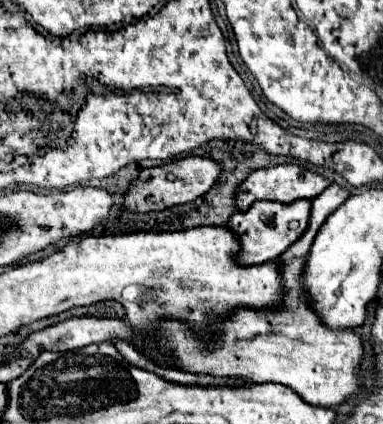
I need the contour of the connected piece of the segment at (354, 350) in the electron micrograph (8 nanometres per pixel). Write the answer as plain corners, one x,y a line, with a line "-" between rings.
330,184
320,196
312,200
312,214
310,214
310,224
300,236
292,248
288,248
282,258
282,280
286,284
286,300
282,306
282,312
238,312
238,316
230,316
218,332
214,332
214,344
202,342
194,336
194,332
186,332
182,324
162,324
162,342
168,344
170,354
178,360
178,368
194,372
194,374
212,374
212,376
242,376
248,382
278,382
288,388
292,388
304,402
314,404
314,406
338,406
350,396
358,394
362,390
362,380
360,380
360,364
364,358
364,348
362,348
362,336
358,334
356,328
330,328
326,326
310,306
310,300
300,300
300,294
306,296
302,278
304,270
300,270
300,260
306,260
310,254
310,244
314,242
316,232
320,226
326,222
326,218
346,202
350,196
348,190
340,188
338,184

